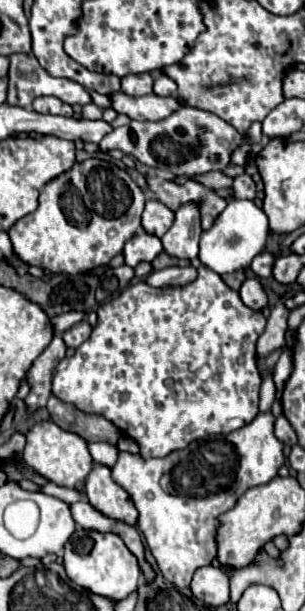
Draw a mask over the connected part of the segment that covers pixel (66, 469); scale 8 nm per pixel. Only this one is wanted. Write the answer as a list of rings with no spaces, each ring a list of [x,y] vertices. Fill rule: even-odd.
[[[42,420],[36,422],[30,432],[26,434],[26,446],[24,446],[24,462],[40,472],[44,478],[48,478],[54,484],[70,486],[70,488],[82,488],[88,472],[92,470],[92,456],[88,450],[88,442],[74,432],[62,430],[54,420]]]

